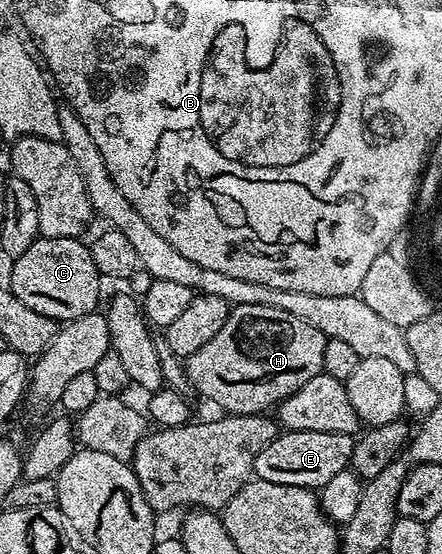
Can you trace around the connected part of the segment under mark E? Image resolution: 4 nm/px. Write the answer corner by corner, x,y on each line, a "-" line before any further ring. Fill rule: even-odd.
339,429
284,431
277,434
276,439
262,449
262,453
258,453
254,475
257,479
275,483
319,489
326,485
326,481
330,481
330,477
342,473
351,464
353,454
351,437
343,435

